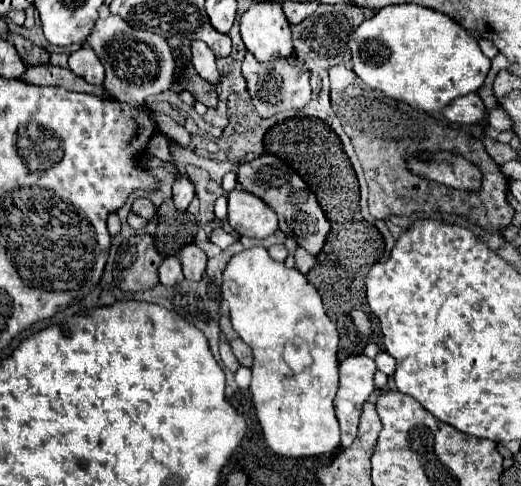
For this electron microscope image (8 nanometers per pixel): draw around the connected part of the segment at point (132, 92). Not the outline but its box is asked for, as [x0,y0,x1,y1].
[87,16,177,106]

